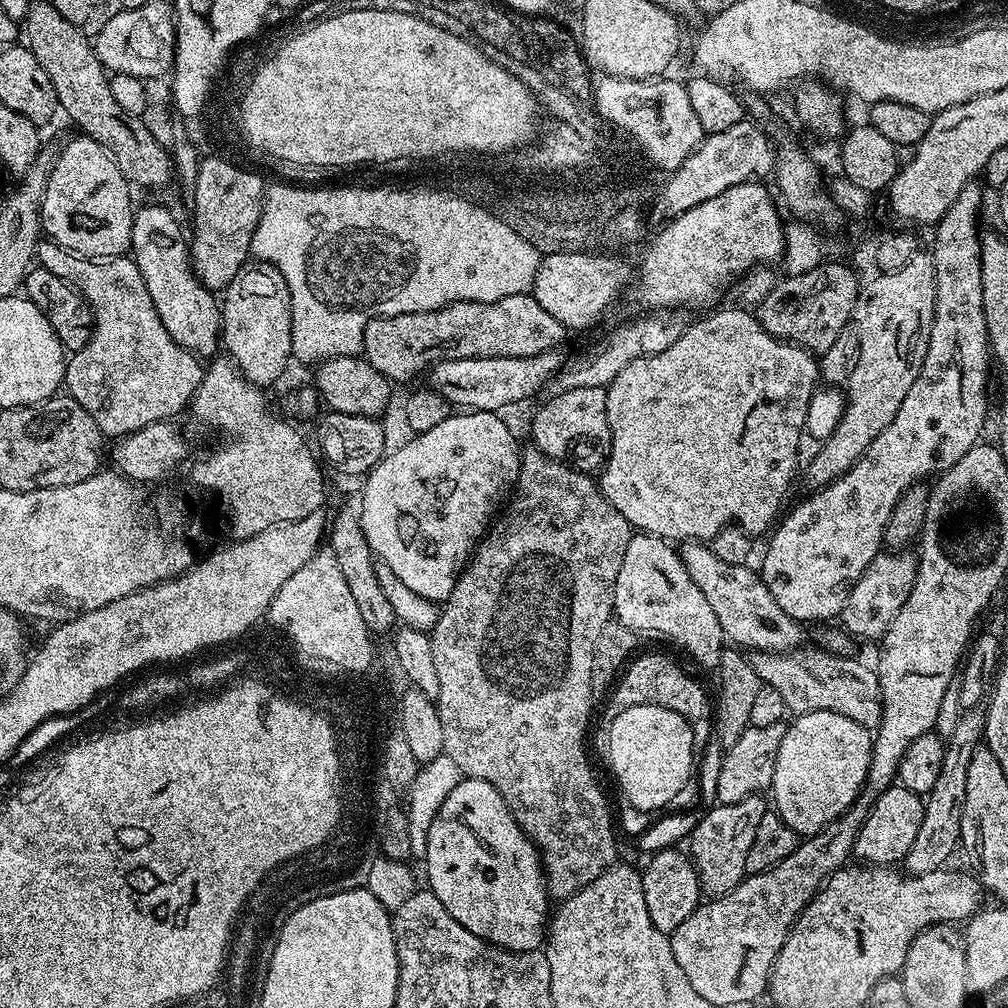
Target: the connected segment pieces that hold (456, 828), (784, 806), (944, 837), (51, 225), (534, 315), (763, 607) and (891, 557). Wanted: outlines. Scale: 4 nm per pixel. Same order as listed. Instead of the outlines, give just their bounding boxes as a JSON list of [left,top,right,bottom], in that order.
[[422,778,550,952],[770,712,874,838],[902,711,984,876],[40,134,133,258],[362,295,566,380],[678,542,805,652],[839,550,918,641]]

